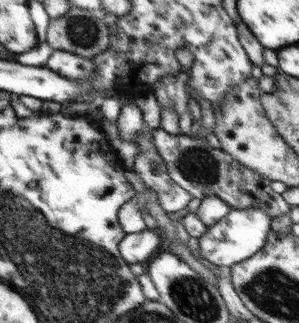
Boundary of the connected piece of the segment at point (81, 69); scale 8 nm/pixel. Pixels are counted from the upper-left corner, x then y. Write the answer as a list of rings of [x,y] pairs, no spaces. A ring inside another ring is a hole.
[[[54,50],[49,60],[47,60],[46,67],[60,74],[60,77],[65,77],[71,81],[89,80],[91,74],[96,72],[91,59],[77,56],[77,54],[71,52],[64,52],[63,50]]]

